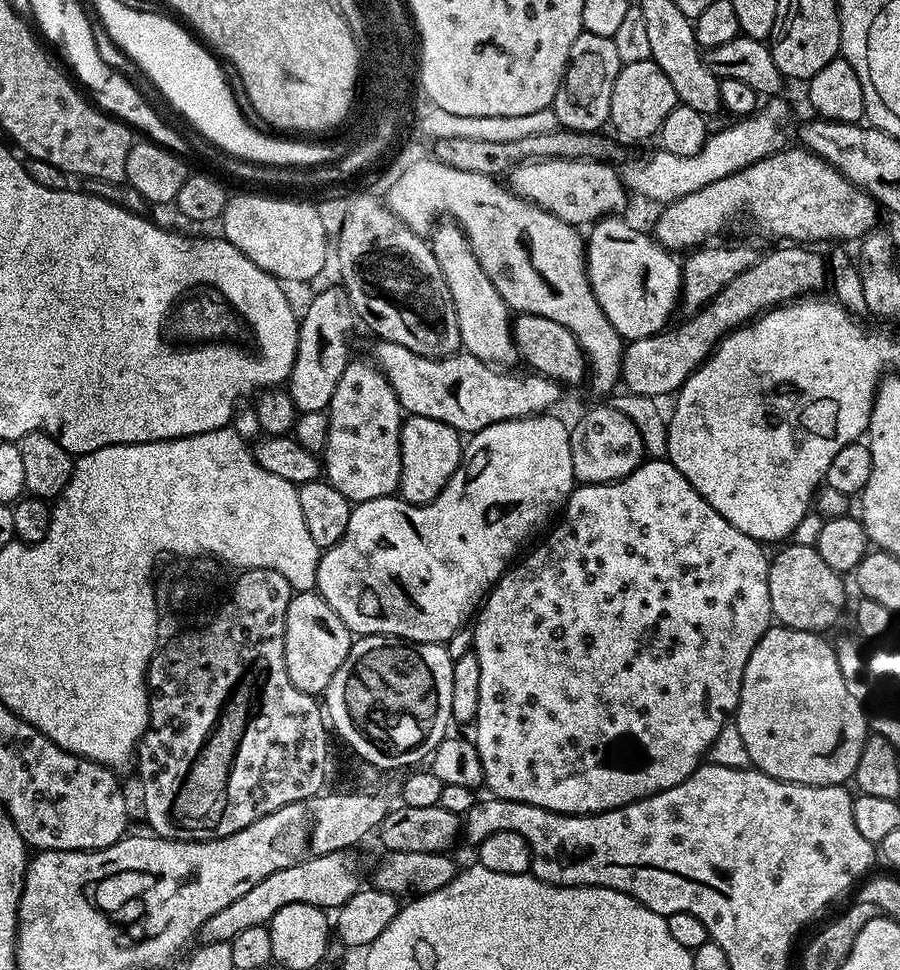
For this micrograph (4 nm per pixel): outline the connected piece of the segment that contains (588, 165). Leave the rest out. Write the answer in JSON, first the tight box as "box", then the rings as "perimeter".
{"box":[506,157,630,226],"perimeter":[[[550,157],[548,159],[529,160],[519,163],[507,173],[506,184],[513,192],[524,200],[530,200],[542,210],[554,214],[554,218],[562,218],[562,222],[573,226],[591,225],[593,222],[608,216],[623,213],[624,203],[630,199],[621,173],[612,169],[611,163],[600,163],[592,160],[567,160],[566,158]]]}

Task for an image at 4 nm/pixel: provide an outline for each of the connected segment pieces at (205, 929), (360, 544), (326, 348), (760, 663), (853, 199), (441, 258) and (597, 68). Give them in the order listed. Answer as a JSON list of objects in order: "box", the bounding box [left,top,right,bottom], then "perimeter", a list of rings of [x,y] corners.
[{"box":[198,848,366,944],"perimeter":[[[343,848],[337,852],[303,860],[294,866],[286,866],[286,870],[274,870],[274,874],[262,878],[258,886],[246,890],[242,898],[237,898],[230,902],[230,906],[218,910],[214,918],[206,918],[198,933],[199,939],[206,944],[231,942],[238,934],[242,934],[242,930],[247,930],[250,926],[267,925],[268,921],[274,918],[274,914],[282,910],[282,906],[291,904],[309,904],[325,910],[341,908],[353,894],[360,891],[366,880],[364,860],[358,853],[359,851]]]},{"box":[315,414,577,644],"perimeter":[[[537,414],[535,416],[524,416],[521,420],[503,420],[494,426],[486,426],[481,432],[471,433],[471,435],[467,437],[466,443],[463,445],[460,453],[460,465],[458,466],[458,470],[454,470],[450,482],[446,482],[446,486],[440,491],[438,498],[434,498],[428,504],[407,504],[405,500],[400,499],[399,495],[393,494],[390,496],[383,496],[382,498],[374,498],[370,502],[362,502],[353,507],[352,513],[350,514],[350,522],[346,526],[346,534],[333,546],[333,548],[323,549],[315,586],[315,591],[319,592],[320,597],[335,610],[338,614],[338,618],[342,618],[342,622],[346,622],[349,632],[355,634],[357,637],[394,636],[401,640],[407,640],[413,644],[444,644],[450,638],[450,634],[454,634],[459,628],[465,627],[465,625],[475,617],[480,605],[484,602],[485,596],[491,592],[492,587],[496,585],[497,580],[508,571],[510,565],[517,559],[516,551],[518,551],[519,548],[522,547],[523,544],[526,543],[552,515],[555,517],[557,513],[563,509],[564,505],[568,502],[568,495],[572,493],[572,489],[577,483],[577,478],[574,474],[574,462],[570,458],[570,442],[568,441],[568,433],[570,431],[569,425],[567,423],[564,425],[558,417],[552,415],[556,414]]]},{"box":[286,287,354,414],"perimeter":[[[335,287],[322,289],[299,317],[298,350],[286,381],[286,391],[300,414],[319,414],[327,409],[330,398],[334,398],[334,389],[338,387],[338,378],[342,378],[342,370],[346,370],[350,359],[348,335],[352,332],[354,313],[343,287]]]},{"box":[734,626,870,784],"perimeter":[[[772,626],[764,633],[763,638],[758,642],[758,646],[754,646],[754,650],[746,662],[744,681],[740,691],[740,704],[736,707],[734,713],[734,723],[738,734],[742,734],[742,742],[746,742],[746,751],[750,753],[752,764],[767,776],[773,776],[775,780],[785,780],[795,784],[844,784],[855,777],[858,757],[862,754],[862,746],[868,741],[870,720],[866,715],[865,705],[856,700],[854,694],[850,694],[850,690],[846,690],[846,678],[842,678],[842,670],[838,670],[836,649],[831,643],[827,644],[824,639],[823,635],[814,632]]]},{"box":[654,146,878,250],"perimeter":[[[789,146],[783,152],[776,152],[772,156],[762,158],[726,178],[718,178],[718,182],[710,182],[710,186],[702,186],[702,190],[694,190],[694,194],[686,194],[672,204],[663,205],[659,209],[660,217],[656,220],[654,236],[669,250],[677,250],[676,248],[692,250],[719,237],[716,235],[723,228],[728,228],[735,220],[743,218],[747,208],[753,226],[762,235],[773,236],[776,242],[812,242],[808,240],[834,240],[830,242],[853,240],[856,242],[877,227],[878,205],[870,193],[864,192],[857,184],[850,182],[836,170],[830,162],[818,158],[807,148]]]},{"box":[431,222,517,366],"perimeter":[[[440,222],[431,229],[432,253],[442,270],[446,290],[454,302],[458,318],[458,334],[463,351],[493,366],[512,366],[517,363],[516,344],[512,340],[512,321],[508,303],[494,290],[494,282],[486,278],[482,266],[474,258],[464,231],[455,222]]]},{"box":[553,32,621,132],"perimeter":[[[581,32],[570,46],[570,58],[564,71],[564,80],[553,100],[557,125],[565,130],[598,132],[609,123],[610,98],[614,82],[621,70],[618,50],[610,36]]]}]

